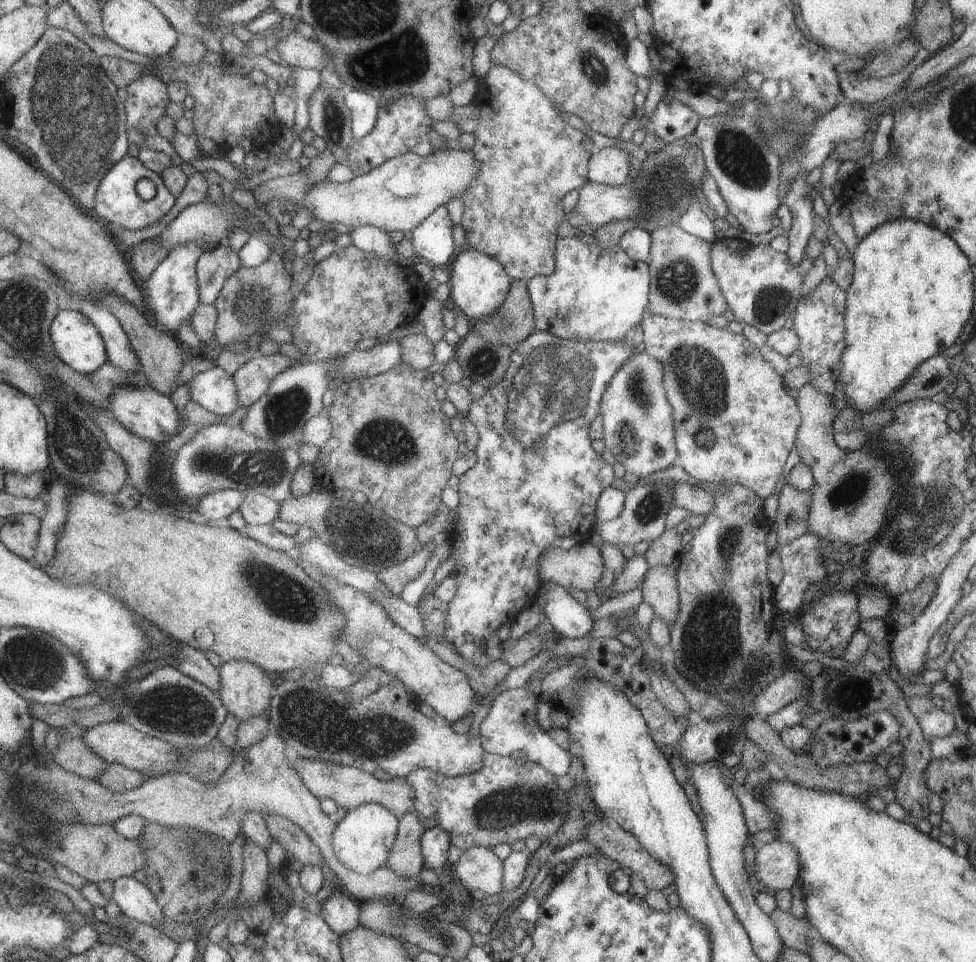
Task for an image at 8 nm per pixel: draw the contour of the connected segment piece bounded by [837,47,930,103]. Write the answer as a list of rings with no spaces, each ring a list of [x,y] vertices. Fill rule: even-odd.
[[[922,47],[917,55],[898,73],[885,77],[867,77],[860,71],[840,72],[837,74],[841,92],[849,102],[873,103],[897,93],[905,87],[907,76],[929,57]]]

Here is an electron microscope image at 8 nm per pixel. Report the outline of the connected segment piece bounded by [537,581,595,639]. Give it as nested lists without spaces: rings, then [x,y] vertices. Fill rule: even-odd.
[[[552,581],[544,582],[537,600],[543,614],[550,619],[558,634],[568,639],[581,639],[589,634],[595,623],[586,606],[577,602],[569,589]]]

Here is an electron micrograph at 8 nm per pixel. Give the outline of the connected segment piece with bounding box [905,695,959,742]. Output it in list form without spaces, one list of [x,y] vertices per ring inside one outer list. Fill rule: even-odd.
[[[930,696],[906,697],[906,702],[914,718],[921,724],[923,735],[929,742],[932,737],[946,737],[953,731],[959,714],[942,711],[936,707]]]

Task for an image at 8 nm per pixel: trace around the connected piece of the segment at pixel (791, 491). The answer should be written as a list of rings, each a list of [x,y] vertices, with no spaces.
[[[789,482],[782,486],[779,505],[775,517],[778,542],[781,545],[792,542],[795,538],[809,532],[807,523],[812,493],[794,488]]]

